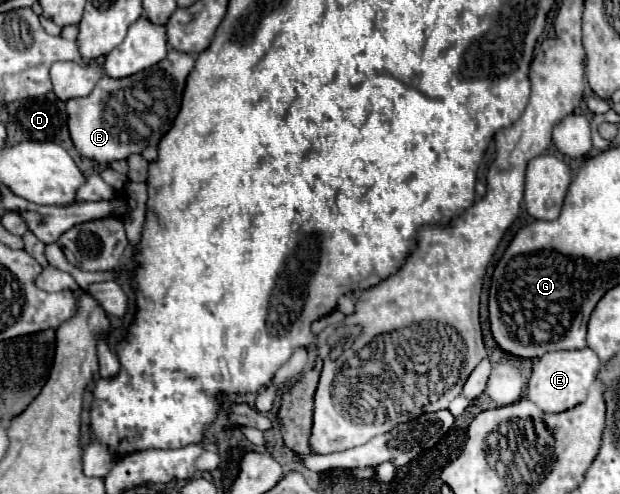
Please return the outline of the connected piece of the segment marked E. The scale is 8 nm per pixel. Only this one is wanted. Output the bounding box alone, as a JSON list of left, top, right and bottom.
[527,347,601,413]

